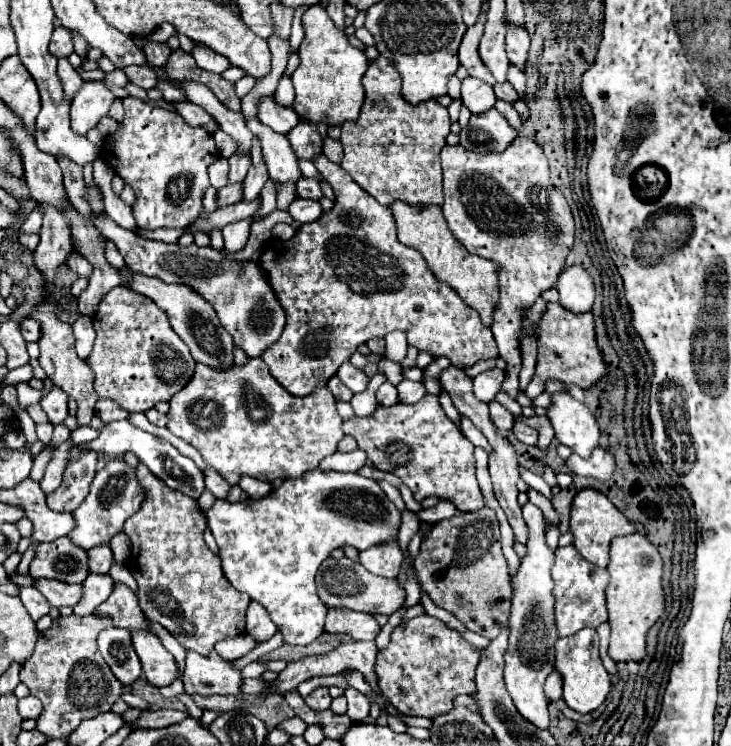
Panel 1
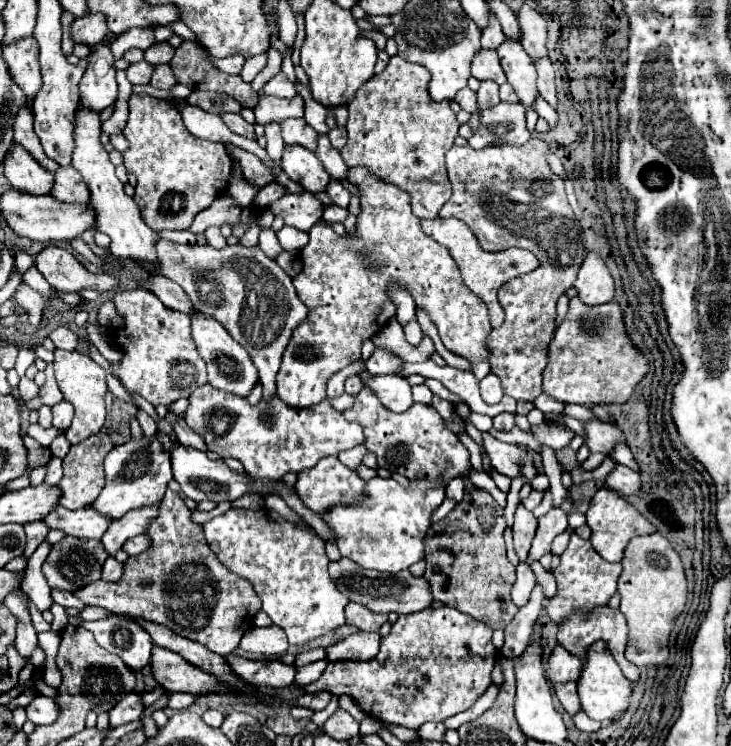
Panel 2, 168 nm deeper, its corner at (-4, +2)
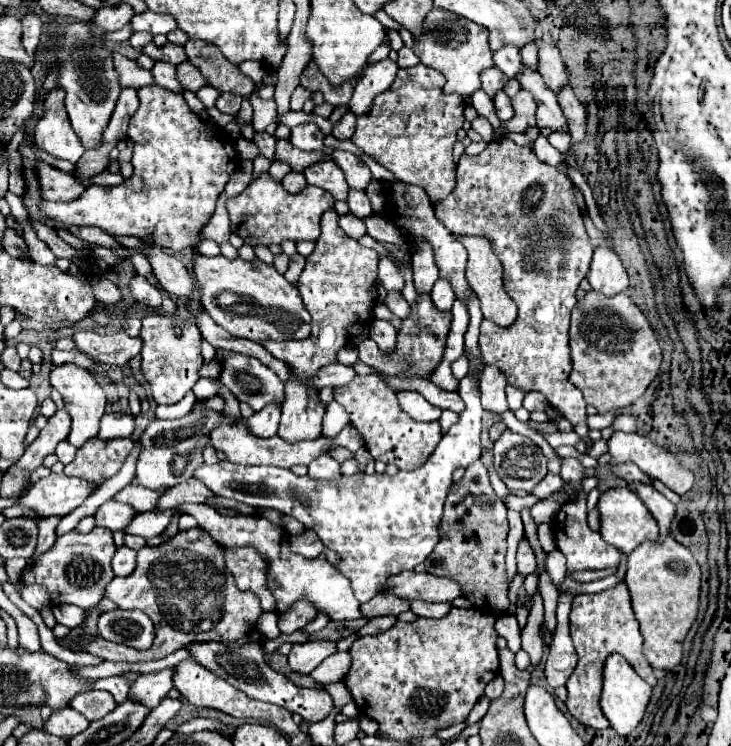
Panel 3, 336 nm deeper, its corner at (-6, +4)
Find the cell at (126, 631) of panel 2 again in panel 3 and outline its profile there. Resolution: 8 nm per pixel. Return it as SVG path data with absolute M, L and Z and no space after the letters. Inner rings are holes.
M108 611L98 619L98 635L106 641L122 643L138 651L150 649L156 629L146 613L140 611Z

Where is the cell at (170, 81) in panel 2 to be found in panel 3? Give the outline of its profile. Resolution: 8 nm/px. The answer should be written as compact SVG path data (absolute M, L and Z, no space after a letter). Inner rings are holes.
M182 63L180 67L176 67L176 73L178 73L178 81L184 85L184 89L188 91L198 91L200 87L206 85L204 77L200 75L200 71L190 65L190 63Z

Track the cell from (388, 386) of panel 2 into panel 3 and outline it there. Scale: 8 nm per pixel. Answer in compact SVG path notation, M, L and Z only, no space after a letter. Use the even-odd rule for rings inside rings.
M398 391L396 397L398 397L400 409L404 413L408 413L416 421L434 421L434 419L440 419L442 409L430 405L420 393L416 393L416 391Z

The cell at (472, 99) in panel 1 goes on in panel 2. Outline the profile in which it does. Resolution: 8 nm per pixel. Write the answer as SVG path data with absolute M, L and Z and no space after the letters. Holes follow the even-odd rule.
M482 81L480 91L478 91L478 107L484 111L484 109L490 109L490 107L496 107L498 103L500 103L498 85L490 83L490 81Z

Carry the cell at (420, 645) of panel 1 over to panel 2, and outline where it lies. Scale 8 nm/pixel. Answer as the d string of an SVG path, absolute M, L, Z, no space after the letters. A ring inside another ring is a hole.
M438 607L424 609L418 613L400 615L392 625L392 631L380 639L380 653L370 661L336 661L326 667L322 677L304 687L306 693L328 691L332 695L350 695L360 709L382 723L402 725L418 729L428 721L446 721L460 711L470 709L476 699L490 687L490 673L496 661L496 649L492 643L492 631L482 621L454 609Z

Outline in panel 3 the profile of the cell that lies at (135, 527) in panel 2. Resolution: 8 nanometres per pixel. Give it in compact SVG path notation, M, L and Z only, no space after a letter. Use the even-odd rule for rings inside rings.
M190 479L176 487L166 489L164 495L158 499L158 505L152 511L174 509L176 505L182 505L182 503L204 503L208 497L212 497L212 491L208 491L208 487L202 485L200 481Z

